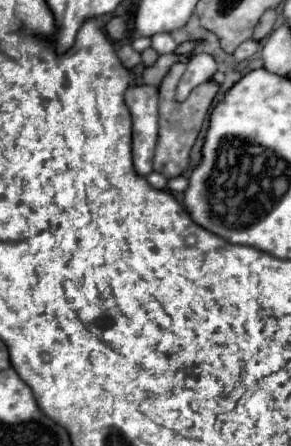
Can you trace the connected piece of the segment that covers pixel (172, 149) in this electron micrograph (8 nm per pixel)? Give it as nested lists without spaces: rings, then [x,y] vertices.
[[[176,63],[162,87],[160,87],[160,137],[158,137],[158,145],[156,145],[156,165],[154,169],[158,173],[162,173],[166,179],[172,179],[172,177],[178,177],[182,175],[186,169],[188,169],[188,163],[190,163],[190,149],[202,129],[202,123],[210,111],[210,105],[212,105],[212,99],[216,97],[216,93],[190,93],[190,97],[182,103],[176,103],[174,101],[174,91],[176,91],[176,83],[178,79],[182,77],[184,73],[184,63]]]

